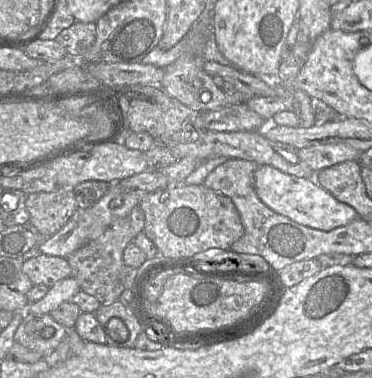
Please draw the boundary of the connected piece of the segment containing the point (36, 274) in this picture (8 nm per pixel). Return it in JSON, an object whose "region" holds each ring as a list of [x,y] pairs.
{"region":[[[46,254],[23,260],[22,271],[33,285],[43,284],[49,288],[71,276],[67,258]]]}

